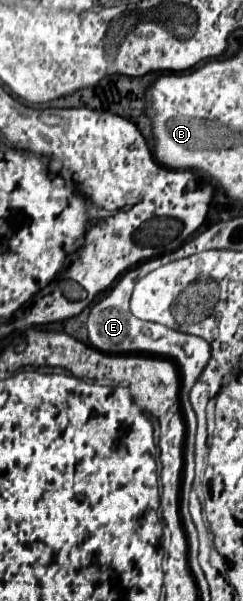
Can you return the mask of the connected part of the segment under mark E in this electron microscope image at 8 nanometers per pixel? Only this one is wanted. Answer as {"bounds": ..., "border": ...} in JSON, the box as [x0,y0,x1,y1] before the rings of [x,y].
{"bounds":[87,269,211,435],"border":[[[139,269],[127,271],[115,283],[113,289],[109,289],[97,303],[91,305],[91,311],[87,317],[89,341],[95,349],[99,349],[103,353],[151,353],[151,355],[161,355],[161,357],[175,361],[179,365],[179,371],[181,371],[179,399],[181,399],[181,407],[185,413],[187,435],[191,435],[191,431],[197,431],[197,417],[195,417],[195,411],[189,403],[189,391],[191,391],[193,383],[197,381],[197,375],[201,375],[203,369],[207,367],[211,347],[209,347],[209,343],[205,343],[205,339],[201,339],[197,335],[187,335],[187,333],[169,329],[165,325],[139,321],[137,317],[133,317],[129,311],[129,297],[131,297],[131,291],[133,291],[137,277],[139,277]]]}

